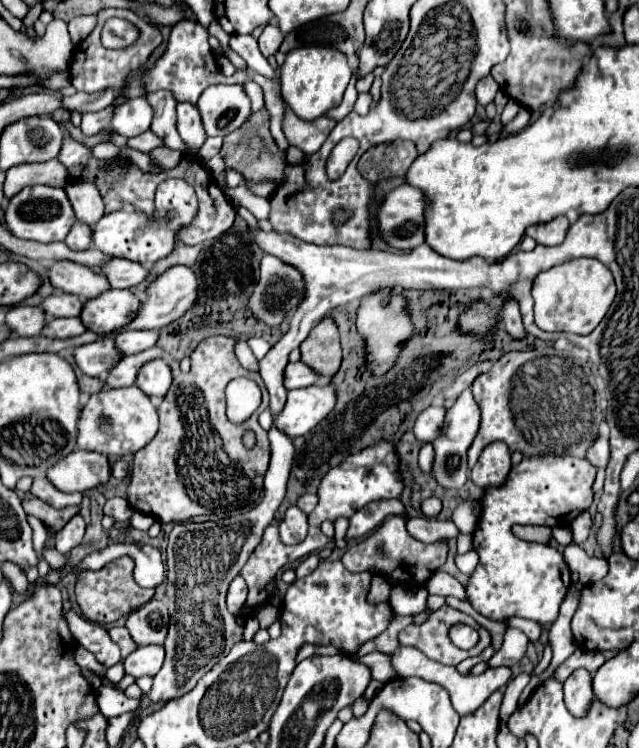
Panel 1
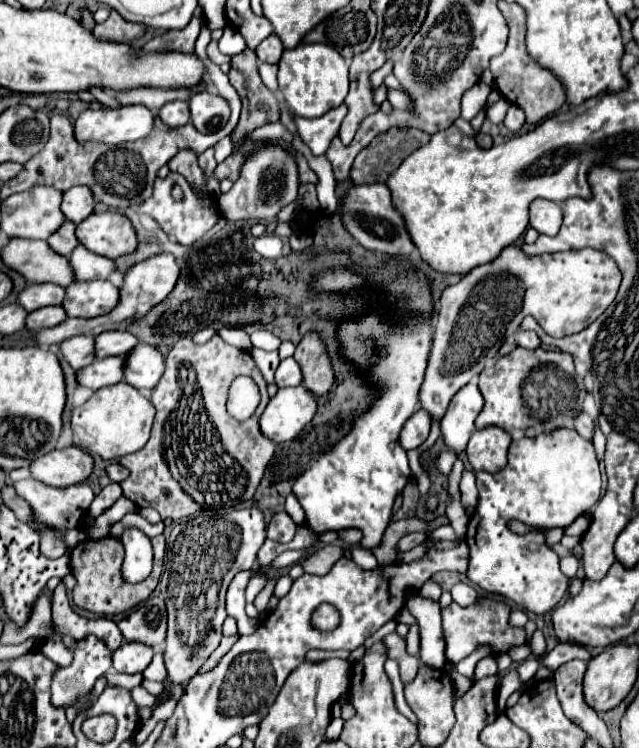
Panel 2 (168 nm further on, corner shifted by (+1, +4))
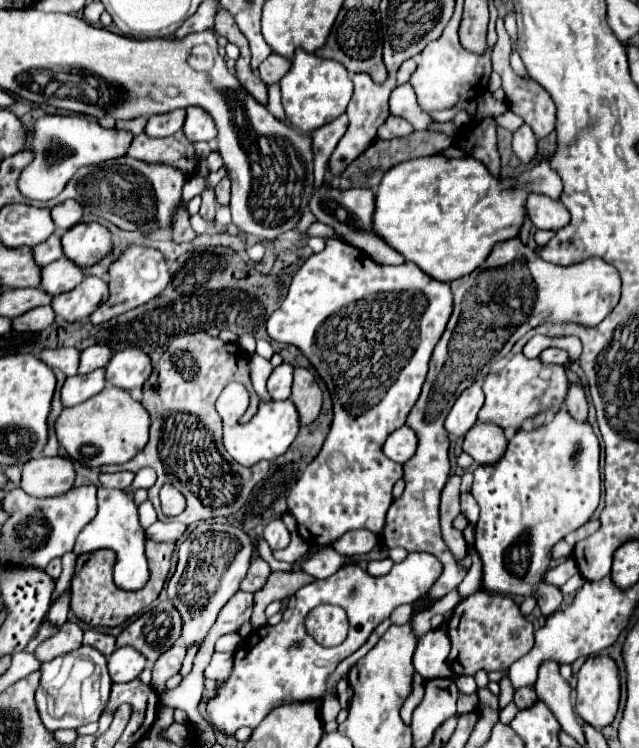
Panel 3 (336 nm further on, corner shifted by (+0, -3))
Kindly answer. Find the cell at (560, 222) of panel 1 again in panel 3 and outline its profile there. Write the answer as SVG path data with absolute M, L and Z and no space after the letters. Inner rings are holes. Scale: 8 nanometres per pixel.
M529 194L525 208L531 222L539 230L561 230L563 226L569 224L569 212L559 202L561 200L547 198L543 194Z

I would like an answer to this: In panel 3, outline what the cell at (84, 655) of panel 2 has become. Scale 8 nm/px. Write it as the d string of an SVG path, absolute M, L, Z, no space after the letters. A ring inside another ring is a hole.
M81 646L75 652L43 662L41 682L35 690L35 702L43 726L53 732L57 728L79 728L83 724L97 722L107 704L111 684L105 656L91 646Z

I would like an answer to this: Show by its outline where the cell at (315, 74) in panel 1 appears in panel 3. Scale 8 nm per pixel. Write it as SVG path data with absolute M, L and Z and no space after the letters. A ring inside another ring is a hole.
M297 50L291 60L291 70L283 76L281 94L283 108L289 124L301 132L311 134L315 128L321 128L341 116L351 100L353 82L349 72L337 60L323 60L305 50Z

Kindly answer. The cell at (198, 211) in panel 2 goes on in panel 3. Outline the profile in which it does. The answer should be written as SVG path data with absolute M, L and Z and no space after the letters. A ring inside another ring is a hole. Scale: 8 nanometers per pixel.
M179 208L179 216L175 216L175 224L173 224L173 240L175 242L189 242L195 238L195 232L189 224L189 212L187 208Z

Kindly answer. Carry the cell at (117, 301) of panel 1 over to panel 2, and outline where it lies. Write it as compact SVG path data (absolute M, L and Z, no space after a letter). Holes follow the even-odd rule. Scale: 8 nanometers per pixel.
M76 281L66 289L66 301L62 307L68 317L100 317L110 313L118 305L118 287L110 281Z

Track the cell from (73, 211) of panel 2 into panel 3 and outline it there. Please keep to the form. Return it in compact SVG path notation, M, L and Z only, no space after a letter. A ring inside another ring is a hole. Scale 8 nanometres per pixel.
M65 200L51 210L51 218L53 218L57 230L65 232L67 228L73 228L75 224L81 222L83 208L81 208L81 204L75 204L75 200Z

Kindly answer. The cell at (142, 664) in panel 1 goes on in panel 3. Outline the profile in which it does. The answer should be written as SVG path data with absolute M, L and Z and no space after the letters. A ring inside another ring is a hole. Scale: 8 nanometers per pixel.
M131 646L117 648L111 656L107 656L107 668L113 682L135 680L143 672L145 664L147 664L145 656L139 656L139 652Z

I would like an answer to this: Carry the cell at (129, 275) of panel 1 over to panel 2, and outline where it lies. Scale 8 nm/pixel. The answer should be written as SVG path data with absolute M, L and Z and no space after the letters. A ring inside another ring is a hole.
M78 245L74 249L74 253L70 255L70 265L72 265L78 281L108 279L110 273L116 271L116 263L112 259L90 253L90 251L86 251L84 245Z

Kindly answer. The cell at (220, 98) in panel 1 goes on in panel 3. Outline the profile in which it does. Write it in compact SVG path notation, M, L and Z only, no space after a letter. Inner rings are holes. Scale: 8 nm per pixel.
M187 108L183 132L191 142L211 142L215 138L215 122L203 108Z

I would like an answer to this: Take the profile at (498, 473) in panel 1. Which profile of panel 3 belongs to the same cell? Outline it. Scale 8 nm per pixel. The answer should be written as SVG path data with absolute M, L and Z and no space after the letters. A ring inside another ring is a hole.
M477 422L471 432L465 434L463 450L473 456L477 464L495 464L505 454L507 438L503 434L503 428L495 424Z

